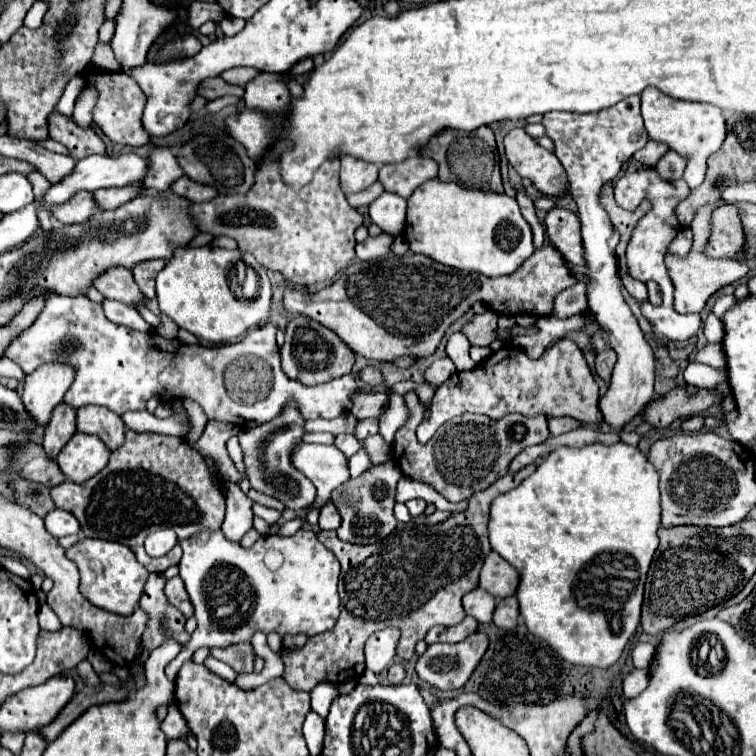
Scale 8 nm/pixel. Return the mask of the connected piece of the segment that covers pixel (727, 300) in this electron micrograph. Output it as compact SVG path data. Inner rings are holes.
M720 295L718 299L716 299L716 303L714 303L714 307L712 307L712 313L716 315L716 317L722 317L732 305L734 305L734 295Z

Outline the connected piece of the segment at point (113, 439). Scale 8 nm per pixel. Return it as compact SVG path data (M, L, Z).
M84 407L78 411L78 431L102 439L102 443L116 451L124 443L124 421L120 415L106 411L106 407Z

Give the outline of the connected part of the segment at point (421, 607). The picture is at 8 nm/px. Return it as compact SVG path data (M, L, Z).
M526 467L520 473L516 473L516 477L512 475L504 475L502 479L498 479L494 485L490 485L488 489L476 493L470 499L468 511L466 513L456 513L452 515L448 521L440 523L440 525L418 525L418 523L400 523L392 535L388 535L382 543L376 545L350 545L350 543L342 543L336 537L336 531L320 531L318 537L320 541L338 557L340 565L342 565L342 573L340 573L340 617L338 623L334 625L334 629L320 633L320 635L312 635L308 637L306 645L300 649L286 649L282 651L280 659L284 661L284 673L282 679L294 687L296 691L312 691L318 683L328 681L334 685L340 685L344 681L352 681L352 679L360 679L366 663L364 663L364 643L366 639L382 629L382 627L398 627L402 631L402 637L398 641L396 647L396 655L400 659L410 659L414 655L414 647L420 639L424 639L424 635L428 633L430 627L434 625L458 625L466 613L462 611L462 597L478 587L478 575L482 569L482 563L486 559L486 555L492 551L490 543L488 543L488 513L490 513L490 503L510 491L512 487L516 487L522 479L526 479L532 473L534 467Z

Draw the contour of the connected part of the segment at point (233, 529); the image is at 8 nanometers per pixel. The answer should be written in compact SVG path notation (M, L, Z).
M224 483L226 497L226 519L222 523L222 533L228 541L238 543L252 529L252 499L248 499L234 483Z

